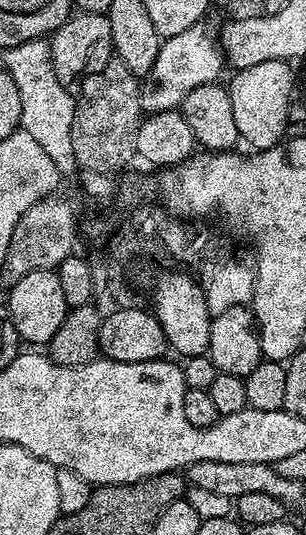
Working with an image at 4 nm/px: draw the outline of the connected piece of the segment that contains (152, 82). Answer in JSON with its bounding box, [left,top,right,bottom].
[140,22,225,112]

